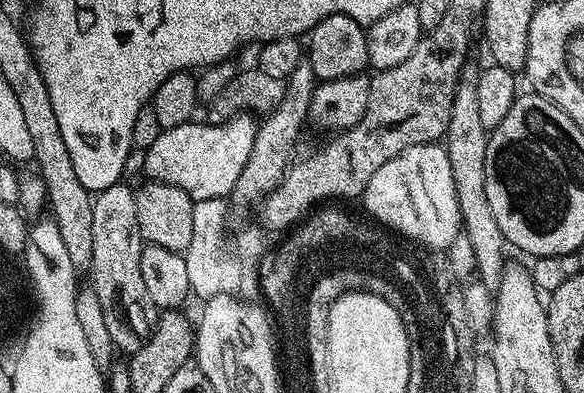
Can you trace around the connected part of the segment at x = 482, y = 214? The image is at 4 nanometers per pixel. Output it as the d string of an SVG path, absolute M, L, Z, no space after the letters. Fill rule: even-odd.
M471 68L463 69L458 79L456 96L452 100L450 123L444 135L444 145L452 164L452 178L456 184L458 197L458 217L464 227L465 237L472 244L472 252L477 266L477 274L487 288L494 292L501 284L501 276L508 263L505 250L508 250L506 237L500 232L500 224L496 224L496 216L488 205L488 191L484 189L484 160L488 148L488 132L480 120L478 94L479 71Z

